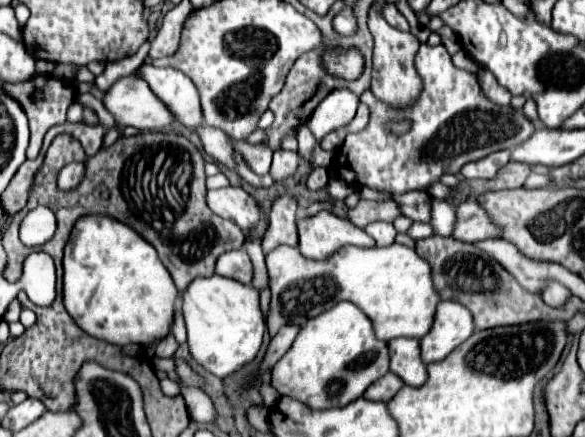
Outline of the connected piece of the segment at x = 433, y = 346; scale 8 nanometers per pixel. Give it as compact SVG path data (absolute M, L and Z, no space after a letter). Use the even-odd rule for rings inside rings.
M445 300L437 306L435 322L429 334L421 338L421 358L425 364L447 358L475 332L475 320L463 304Z

